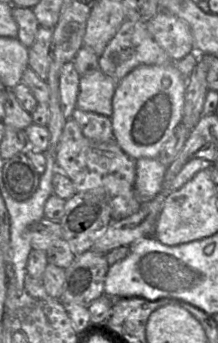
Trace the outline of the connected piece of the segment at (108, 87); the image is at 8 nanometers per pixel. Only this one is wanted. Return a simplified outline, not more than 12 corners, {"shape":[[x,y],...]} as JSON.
{"shape":[[80,77],[76,108],[111,117],[116,83]]}

